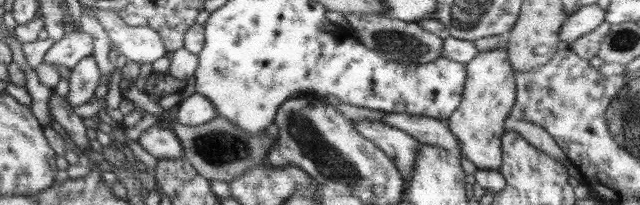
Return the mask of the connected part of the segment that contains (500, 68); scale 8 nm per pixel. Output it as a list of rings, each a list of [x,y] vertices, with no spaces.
[[[492,49],[475,54],[465,63],[467,80],[457,110],[447,118],[449,130],[459,142],[459,155],[473,162],[477,169],[496,170],[501,166],[503,152],[501,137],[506,133],[505,119],[510,117],[516,99],[513,67],[507,49]]]

